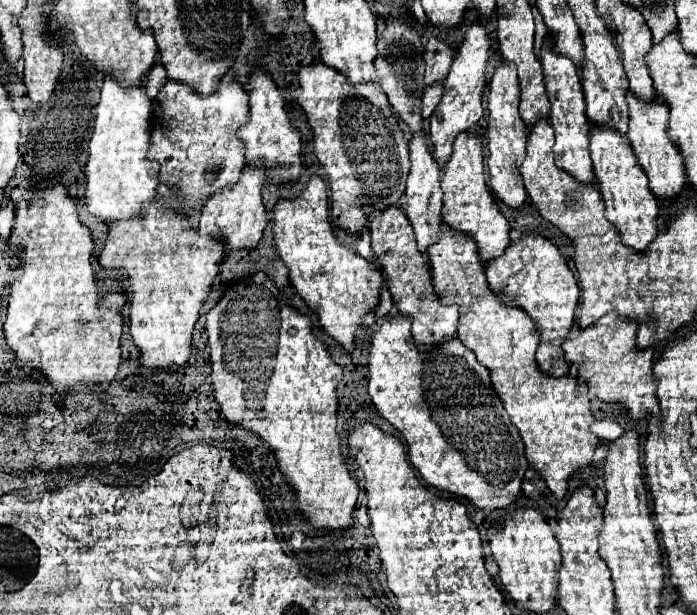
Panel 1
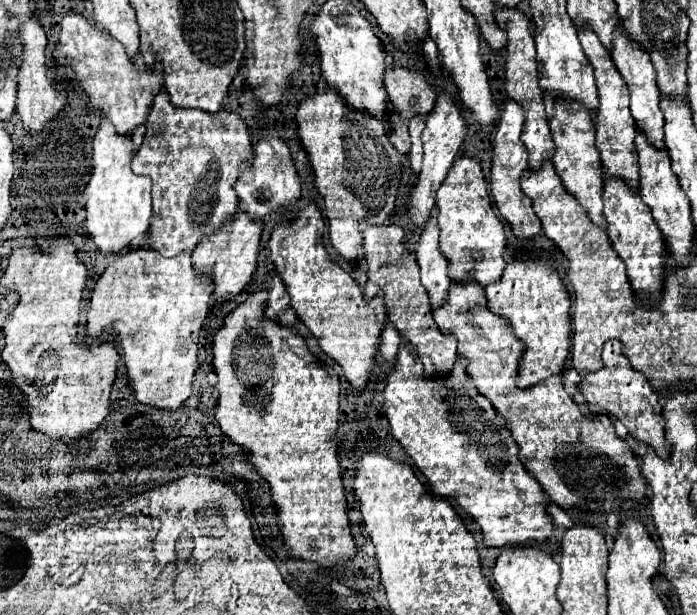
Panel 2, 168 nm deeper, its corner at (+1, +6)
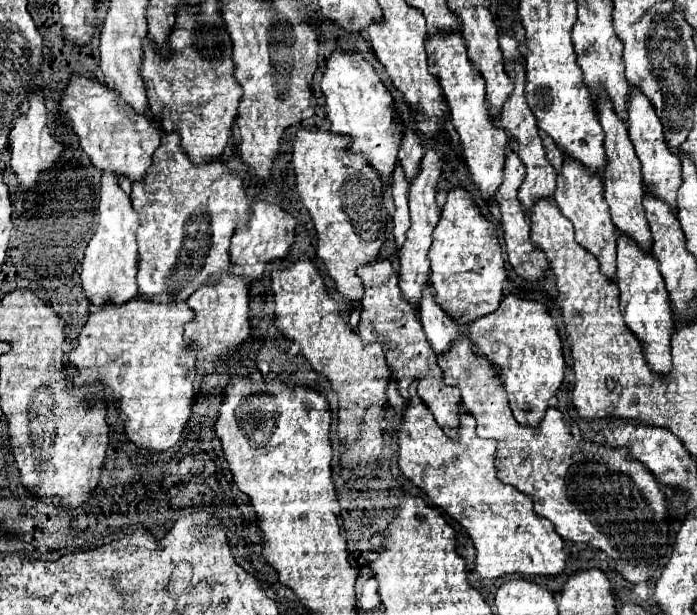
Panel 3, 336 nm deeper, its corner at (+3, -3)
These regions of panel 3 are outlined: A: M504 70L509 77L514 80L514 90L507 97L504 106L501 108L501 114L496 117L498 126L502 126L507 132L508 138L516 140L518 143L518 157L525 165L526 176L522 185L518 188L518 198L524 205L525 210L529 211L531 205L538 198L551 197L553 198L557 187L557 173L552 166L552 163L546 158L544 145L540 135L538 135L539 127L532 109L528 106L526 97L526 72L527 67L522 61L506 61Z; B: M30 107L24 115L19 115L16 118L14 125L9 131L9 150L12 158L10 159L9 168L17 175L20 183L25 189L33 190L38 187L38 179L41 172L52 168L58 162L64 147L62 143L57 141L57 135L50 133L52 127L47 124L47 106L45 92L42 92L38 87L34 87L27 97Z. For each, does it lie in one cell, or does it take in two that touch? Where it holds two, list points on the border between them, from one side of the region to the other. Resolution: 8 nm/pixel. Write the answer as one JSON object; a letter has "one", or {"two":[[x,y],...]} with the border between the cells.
{"A":"one","B":"one"}

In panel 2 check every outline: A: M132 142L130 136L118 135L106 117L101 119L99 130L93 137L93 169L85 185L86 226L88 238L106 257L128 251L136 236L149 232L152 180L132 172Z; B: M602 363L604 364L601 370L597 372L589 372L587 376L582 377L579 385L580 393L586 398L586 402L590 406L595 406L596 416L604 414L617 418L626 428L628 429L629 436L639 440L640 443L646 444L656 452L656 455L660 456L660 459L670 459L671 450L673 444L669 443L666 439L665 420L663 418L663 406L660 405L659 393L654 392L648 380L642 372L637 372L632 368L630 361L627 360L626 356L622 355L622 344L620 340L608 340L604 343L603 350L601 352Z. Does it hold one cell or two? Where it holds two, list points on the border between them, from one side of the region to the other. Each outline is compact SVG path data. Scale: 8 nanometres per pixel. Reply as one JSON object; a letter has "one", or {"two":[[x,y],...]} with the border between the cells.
{"A":"one","B":"one"}

